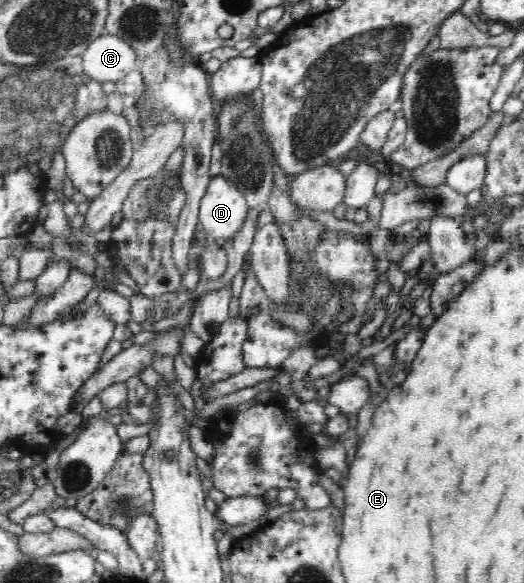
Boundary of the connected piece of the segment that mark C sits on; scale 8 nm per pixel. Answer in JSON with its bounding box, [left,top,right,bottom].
[82,33,137,84]

